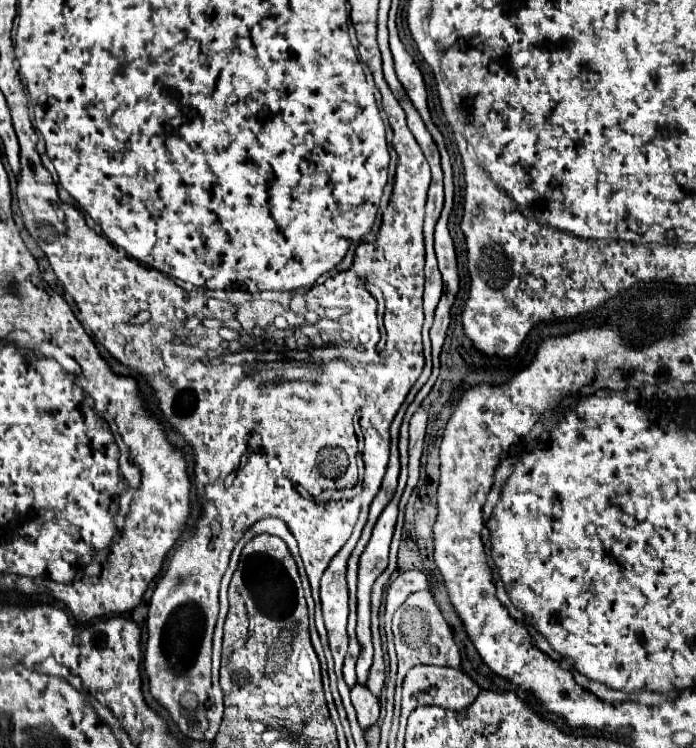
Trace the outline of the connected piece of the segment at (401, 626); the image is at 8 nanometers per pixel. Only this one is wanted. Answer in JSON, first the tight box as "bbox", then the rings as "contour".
{"bbox":[392,590,460,684],"contour":[[[428,590],[414,592],[406,598],[406,602],[394,612],[392,622],[394,642],[396,642],[396,654],[398,654],[398,680],[396,684],[402,684],[406,672],[412,666],[418,664],[434,664],[434,666],[448,666],[448,668],[460,668],[460,652],[458,646],[452,640],[452,630],[444,622],[438,606],[434,604],[434,598]]]}

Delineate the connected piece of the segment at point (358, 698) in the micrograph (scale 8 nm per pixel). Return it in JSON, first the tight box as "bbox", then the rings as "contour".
{"bbox":[350,684,380,730],"contour":[[[354,684],[354,688],[350,690],[350,696],[352,696],[352,704],[358,712],[358,722],[360,722],[360,728],[366,730],[370,726],[376,724],[378,720],[378,714],[380,714],[380,706],[378,706],[378,698],[376,694],[372,694],[368,690],[366,684]]]}

